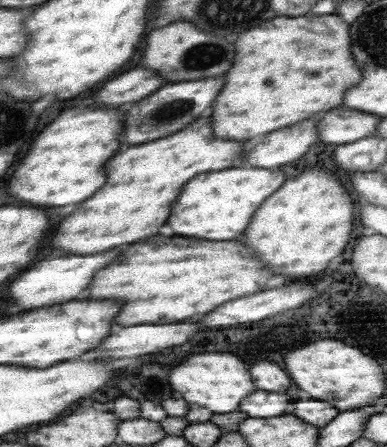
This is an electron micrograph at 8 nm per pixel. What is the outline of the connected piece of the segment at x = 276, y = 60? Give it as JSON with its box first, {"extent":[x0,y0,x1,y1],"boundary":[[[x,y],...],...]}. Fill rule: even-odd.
{"extent":[213,16,361,140],"boundary":[[[301,16],[301,18],[271,18],[252,29],[235,36],[233,68],[225,73],[225,90],[213,104],[213,130],[223,140],[249,140],[253,136],[269,134],[275,128],[287,128],[301,120],[311,118],[317,112],[331,110],[341,104],[347,86],[361,80],[361,72],[349,56],[349,24],[341,22],[339,16]]]}

